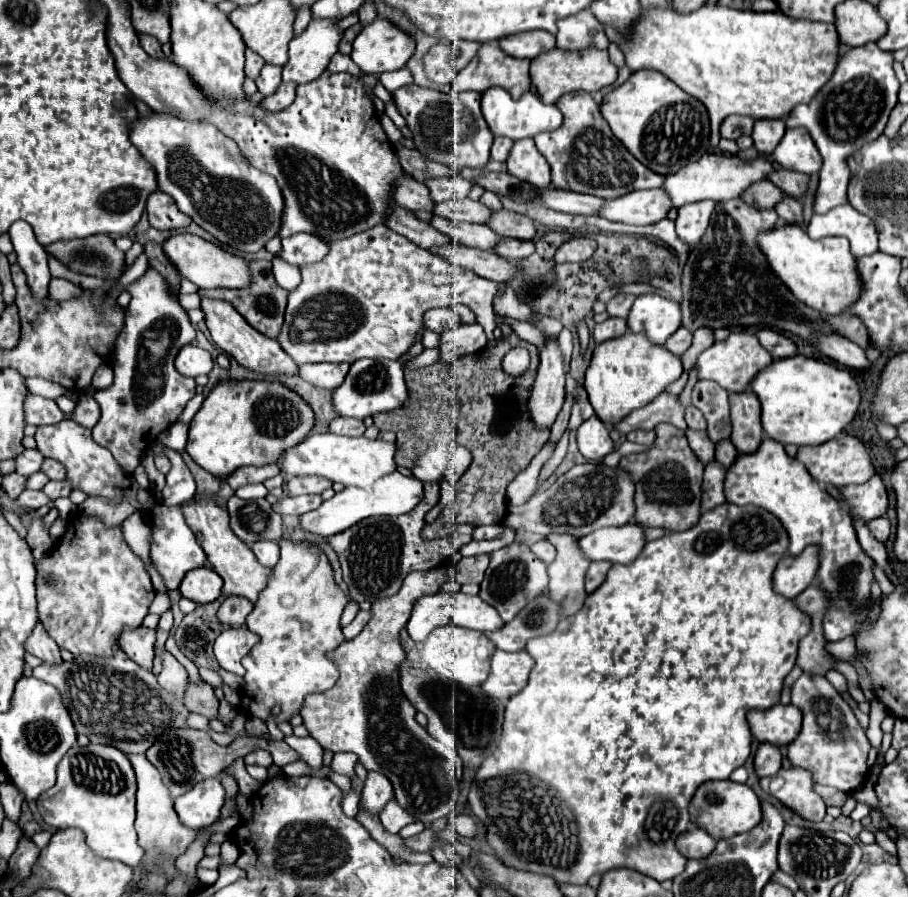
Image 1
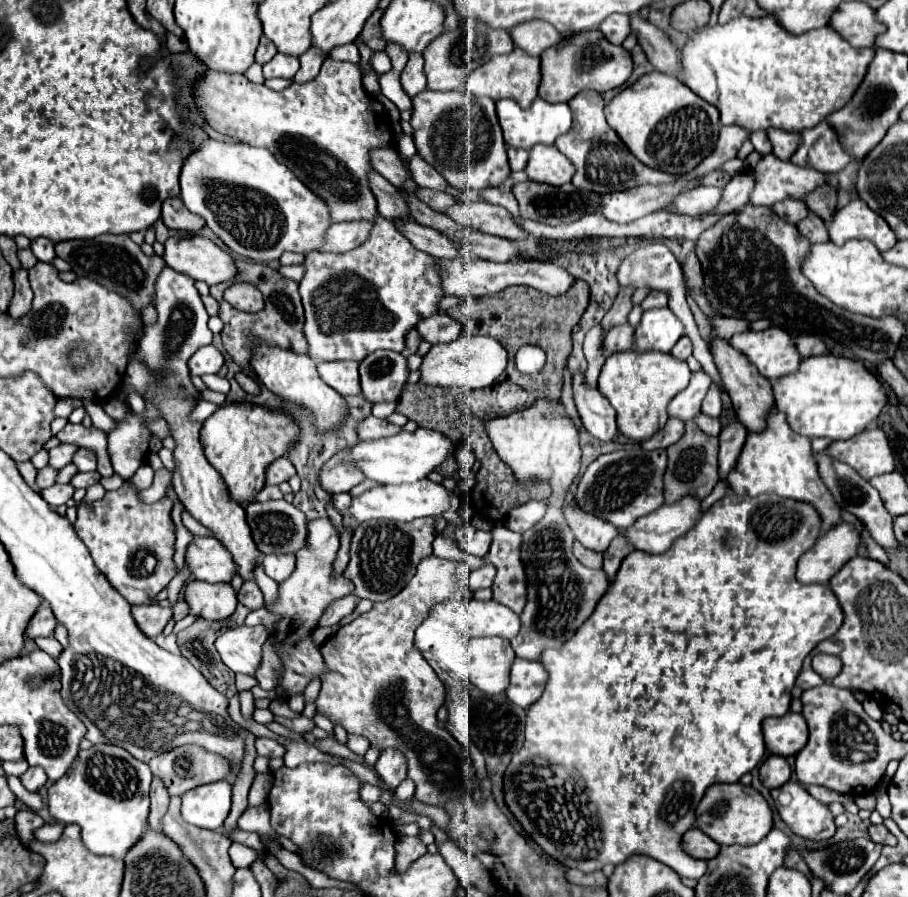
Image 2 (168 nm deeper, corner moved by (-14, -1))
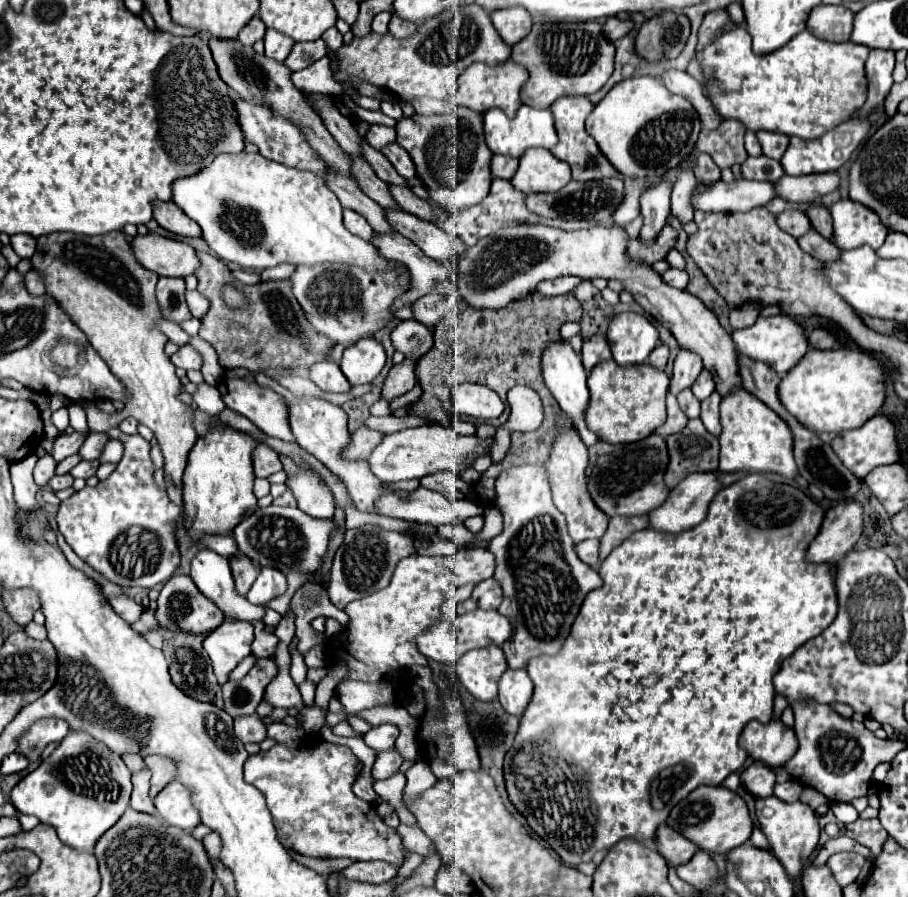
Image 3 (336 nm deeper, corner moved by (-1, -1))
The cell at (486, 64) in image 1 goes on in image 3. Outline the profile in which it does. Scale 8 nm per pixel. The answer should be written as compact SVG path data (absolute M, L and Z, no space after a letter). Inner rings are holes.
M512 57L504 63L498 63L498 65L488 65L488 63L478 61L478 63L472 63L470 67L466 67L466 71L462 71L462 75L458 75L456 85L450 89L450 101L454 105L470 107L480 113L488 111L490 107L498 107L498 109L506 111L508 117L514 117L518 107L522 105L520 89L526 81L528 81L526 67L516 63Z

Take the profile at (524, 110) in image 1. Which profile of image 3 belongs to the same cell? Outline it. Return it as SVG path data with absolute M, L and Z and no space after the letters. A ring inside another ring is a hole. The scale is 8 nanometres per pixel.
M522 105L514 119L506 117L506 113L496 107L488 109L484 113L484 135L486 135L486 143L492 153L504 153L504 155L512 155L512 157L520 157L530 147L552 149L558 143L552 111L550 109L534 109L530 105Z

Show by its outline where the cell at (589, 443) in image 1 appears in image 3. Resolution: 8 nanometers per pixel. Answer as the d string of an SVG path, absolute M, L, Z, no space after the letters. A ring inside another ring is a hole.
M560 341L548 347L542 357L542 375L562 411L572 419L586 415L590 403L586 381L590 373L584 369L580 355L576 355L568 343Z

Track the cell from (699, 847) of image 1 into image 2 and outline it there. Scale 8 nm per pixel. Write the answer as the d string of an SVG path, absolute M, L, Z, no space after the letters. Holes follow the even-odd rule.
M689 829L683 839L681 839L681 847L689 857L695 859L713 859L719 853L719 843L715 843L711 837L707 837L703 831L699 829Z

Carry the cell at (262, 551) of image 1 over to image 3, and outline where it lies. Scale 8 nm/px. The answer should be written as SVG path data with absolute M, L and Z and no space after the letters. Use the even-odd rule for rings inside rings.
M260 567L260 573L248 591L248 601L254 605L268 603L270 599L282 595L286 591L286 577L282 571L276 571L272 567Z

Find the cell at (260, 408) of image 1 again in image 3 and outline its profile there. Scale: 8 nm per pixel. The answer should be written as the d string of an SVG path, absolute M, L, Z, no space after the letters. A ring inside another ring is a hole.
M228 423L210 427L208 433L200 435L194 443L188 465L184 471L184 525L200 539L206 533L230 535L230 531L242 521L242 515L250 515L256 507L256 497L252 493L254 471L252 471L252 451L258 441L242 431L236 431Z

